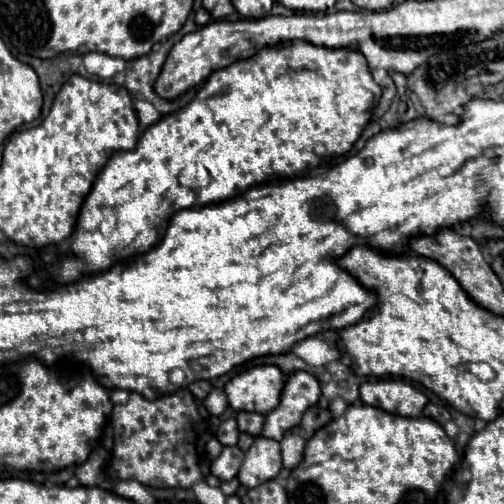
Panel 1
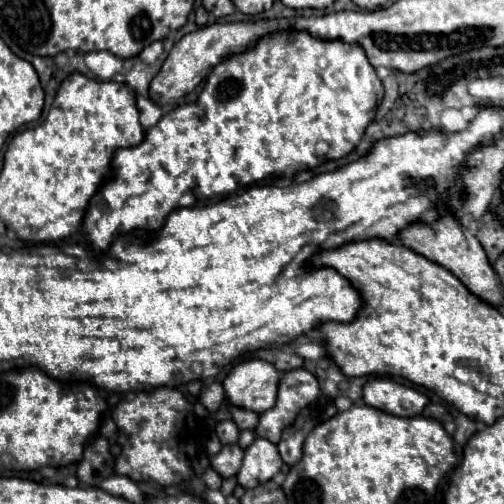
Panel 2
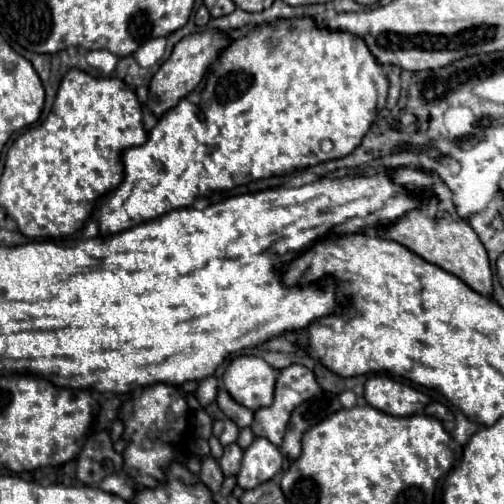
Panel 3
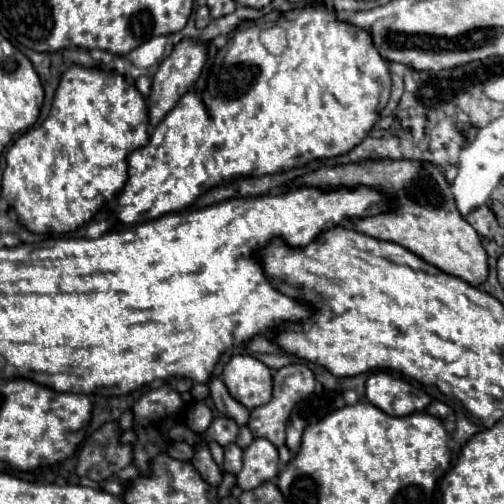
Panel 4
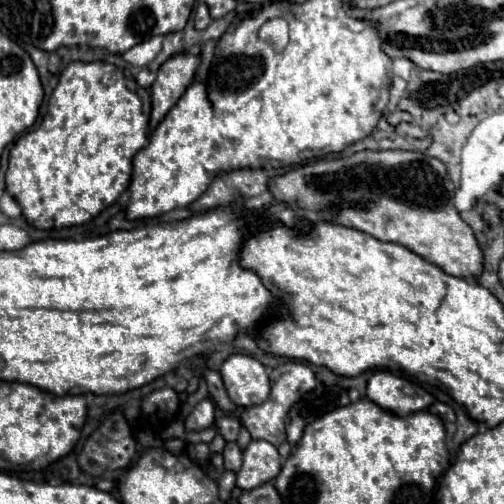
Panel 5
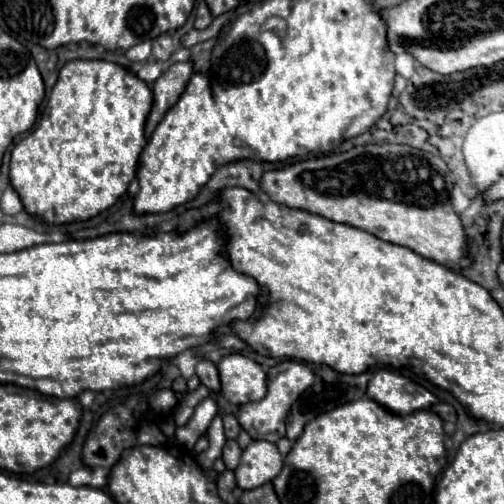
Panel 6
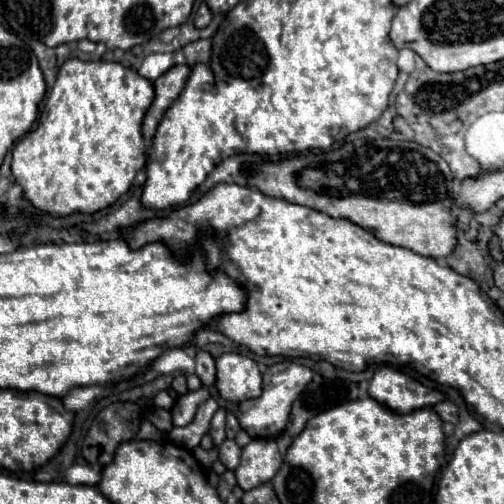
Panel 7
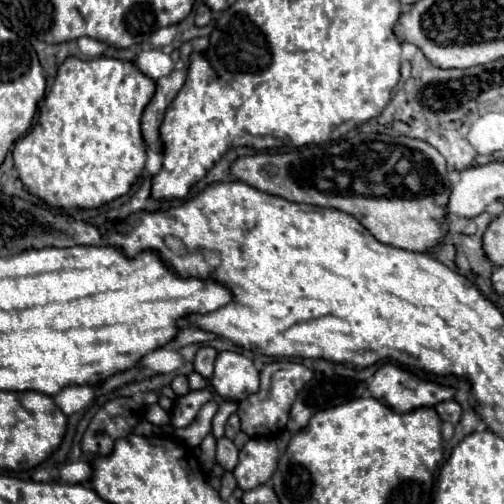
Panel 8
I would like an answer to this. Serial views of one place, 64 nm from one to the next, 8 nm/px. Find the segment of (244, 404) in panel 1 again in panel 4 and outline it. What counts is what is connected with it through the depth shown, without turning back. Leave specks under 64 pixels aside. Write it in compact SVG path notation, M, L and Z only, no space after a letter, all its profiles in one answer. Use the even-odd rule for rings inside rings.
M248 354L232 356L224 366L222 380L230 396L248 410L266 404L272 396L270 368Z

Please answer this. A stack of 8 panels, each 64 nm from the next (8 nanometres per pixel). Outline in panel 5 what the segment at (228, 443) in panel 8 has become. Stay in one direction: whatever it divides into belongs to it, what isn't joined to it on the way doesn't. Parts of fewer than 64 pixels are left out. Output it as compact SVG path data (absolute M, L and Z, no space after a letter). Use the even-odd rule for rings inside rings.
M236 442L226 444L222 456L224 456L224 466L226 466L226 470L232 470L232 472L238 472L238 470L240 470L240 464L242 464L242 450L238 448Z

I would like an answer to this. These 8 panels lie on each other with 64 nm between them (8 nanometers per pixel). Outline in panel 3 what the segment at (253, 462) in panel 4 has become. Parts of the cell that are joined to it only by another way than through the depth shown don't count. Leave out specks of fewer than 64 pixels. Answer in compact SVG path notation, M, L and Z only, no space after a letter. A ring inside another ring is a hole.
M254 438L254 442L244 450L242 468L238 472L238 486L244 490L256 488L262 482L274 478L274 474L282 468L282 454L278 446L264 438Z

